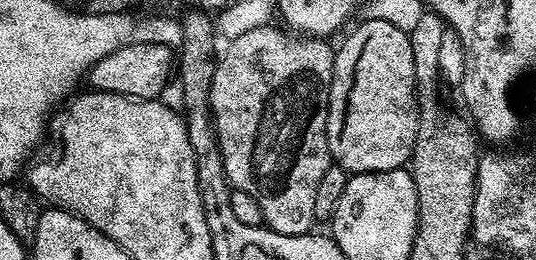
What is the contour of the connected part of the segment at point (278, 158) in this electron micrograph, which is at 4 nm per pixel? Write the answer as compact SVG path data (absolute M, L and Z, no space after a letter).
M271 23L264 24L227 41L224 57L216 60L210 102L229 185L235 191L250 194L262 206L264 224L272 231L306 236L313 231L316 220L314 198L318 186L326 170L334 164L326 138L334 48L319 36L274 27Z

